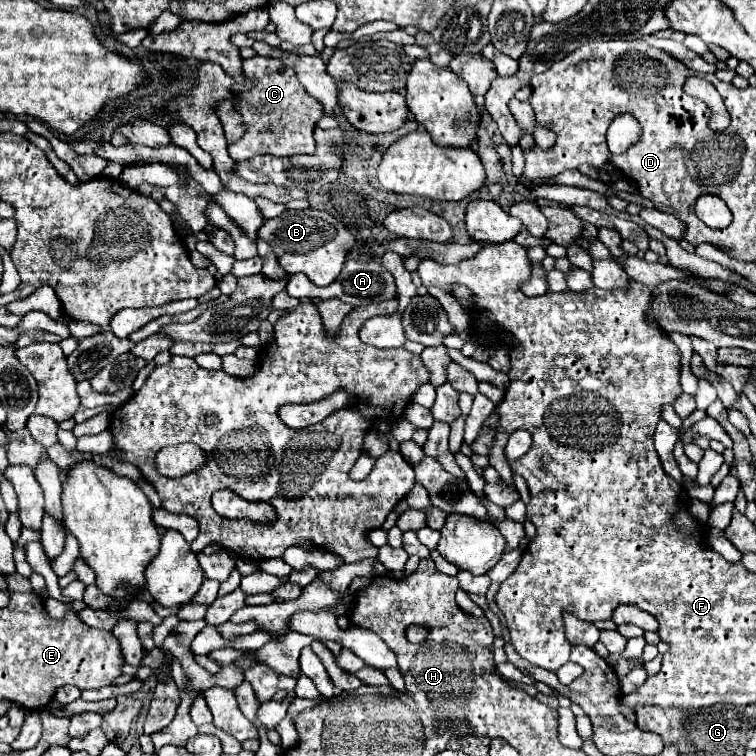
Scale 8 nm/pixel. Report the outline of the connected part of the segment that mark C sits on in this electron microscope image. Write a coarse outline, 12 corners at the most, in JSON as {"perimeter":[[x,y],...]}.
{"perimeter":[[254,55],[234,161],[314,153],[324,107],[280,59]]}

